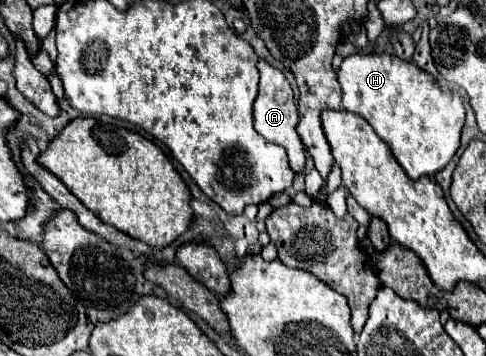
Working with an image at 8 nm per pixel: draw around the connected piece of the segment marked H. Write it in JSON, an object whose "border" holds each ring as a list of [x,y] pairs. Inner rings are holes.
{"border":[[[368,53],[368,55],[350,55],[342,61],[338,71],[338,81],[342,87],[342,107],[364,117],[374,131],[388,143],[396,161],[404,167],[410,179],[432,177],[442,171],[454,153],[460,147],[460,131],[464,125],[464,105],[462,97],[454,89],[440,87],[432,75],[418,69],[410,61],[402,61],[396,55],[388,53]]]}

